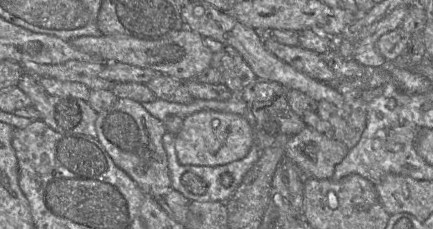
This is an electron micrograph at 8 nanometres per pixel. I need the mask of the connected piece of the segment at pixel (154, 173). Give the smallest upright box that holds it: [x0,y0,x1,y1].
[95,98,171,197]

